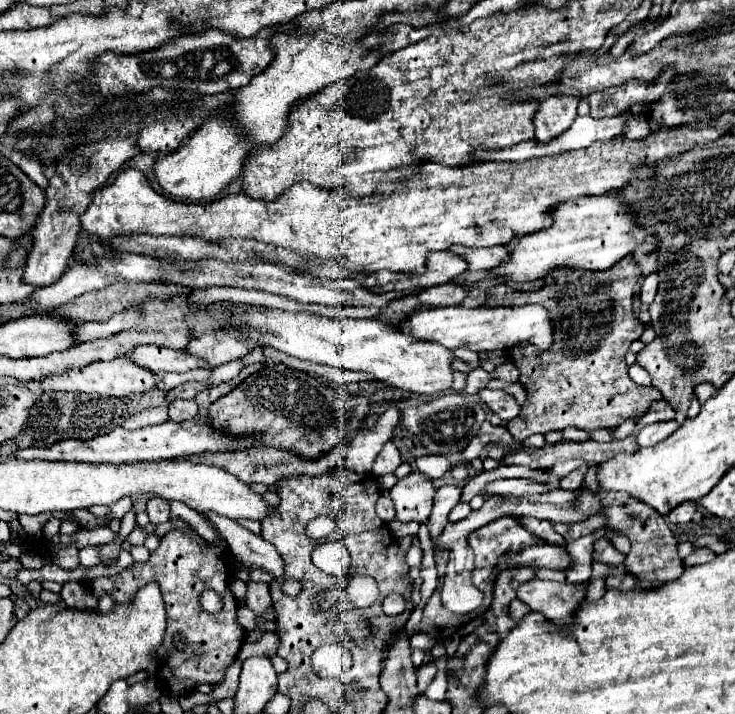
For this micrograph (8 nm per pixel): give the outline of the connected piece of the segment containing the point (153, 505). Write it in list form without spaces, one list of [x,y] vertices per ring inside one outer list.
[[[152,498],[148,502],[146,512],[148,512],[152,524],[162,524],[162,522],[170,520],[170,506],[168,506],[168,500],[164,500],[164,498]]]

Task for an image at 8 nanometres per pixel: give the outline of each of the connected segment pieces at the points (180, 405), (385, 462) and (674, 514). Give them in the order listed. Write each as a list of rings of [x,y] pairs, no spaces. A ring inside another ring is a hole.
[[[174,400],[170,404],[168,410],[168,418],[172,422],[182,422],[182,420],[190,420],[198,414],[198,404],[194,400]]]
[[[388,442],[388,444],[384,446],[384,450],[380,452],[380,456],[376,458],[372,472],[374,472],[378,478],[382,478],[382,476],[386,476],[386,474],[394,474],[394,470],[396,470],[400,464],[402,464],[400,452],[396,450],[396,446],[394,446],[392,442]]]
[[[684,502],[684,506],[678,506],[666,518],[668,518],[668,522],[674,522],[674,524],[688,524],[688,522],[692,522],[694,512],[696,512],[696,504],[694,502],[692,504]]]

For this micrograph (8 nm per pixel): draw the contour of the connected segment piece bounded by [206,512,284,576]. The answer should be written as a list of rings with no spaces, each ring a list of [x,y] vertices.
[[[206,512],[206,518],[214,522],[220,536],[230,544],[230,552],[244,564],[244,566],[256,566],[268,570],[272,576],[284,574],[284,560],[280,554],[276,554],[276,548],[268,542],[264,542],[260,536],[248,532],[238,522],[224,518],[216,512]]]

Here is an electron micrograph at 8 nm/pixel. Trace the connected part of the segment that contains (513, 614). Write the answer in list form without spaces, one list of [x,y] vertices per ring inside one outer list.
[[[514,599],[509,606],[509,616],[513,620],[521,620],[531,610],[526,604],[522,604],[519,599]]]

